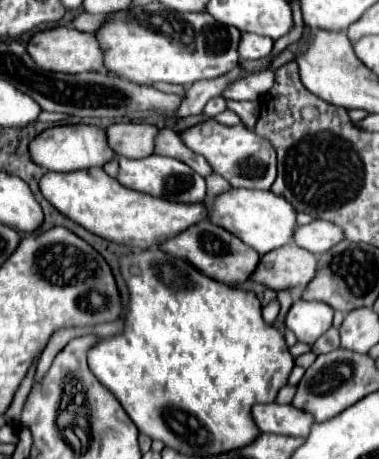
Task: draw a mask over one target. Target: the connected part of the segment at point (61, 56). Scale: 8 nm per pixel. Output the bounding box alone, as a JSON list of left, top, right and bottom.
[29,27,103,73]

